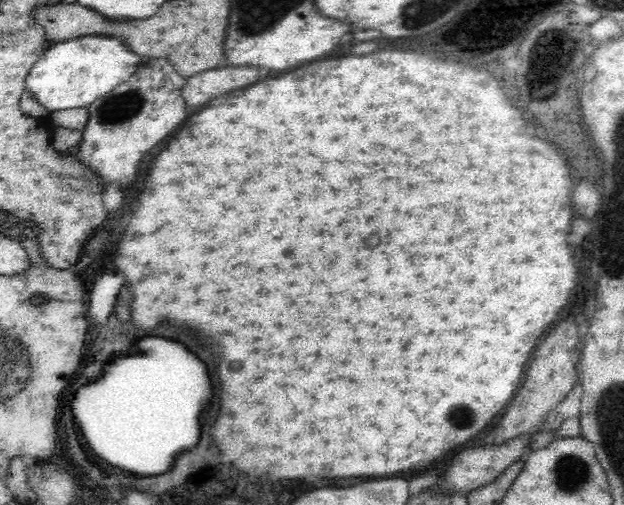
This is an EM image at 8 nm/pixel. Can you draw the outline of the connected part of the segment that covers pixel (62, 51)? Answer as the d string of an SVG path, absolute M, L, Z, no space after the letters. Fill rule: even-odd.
M102 35L82 36L49 47L26 75L25 90L29 91L36 103L42 105L50 114L66 109L87 108L96 99L112 91L119 83L126 81L143 62L143 57L132 53L121 39Z

